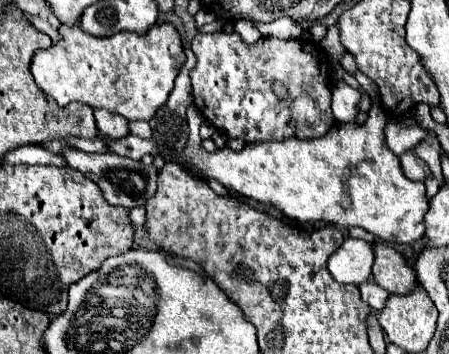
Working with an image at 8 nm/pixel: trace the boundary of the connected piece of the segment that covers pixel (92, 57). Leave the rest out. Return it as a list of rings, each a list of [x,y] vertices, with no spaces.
[[[78,24],[58,28],[60,40],[52,42],[50,48],[38,50],[32,58],[32,76],[42,92],[52,96],[60,106],[70,102],[84,102],[92,108],[106,108],[114,114],[124,116],[126,120],[150,120],[156,110],[168,100],[168,94],[174,88],[174,80],[184,62],[184,50],[180,34],[172,24],[154,24],[144,34],[138,32],[120,32],[108,38],[94,38],[80,30]]]

